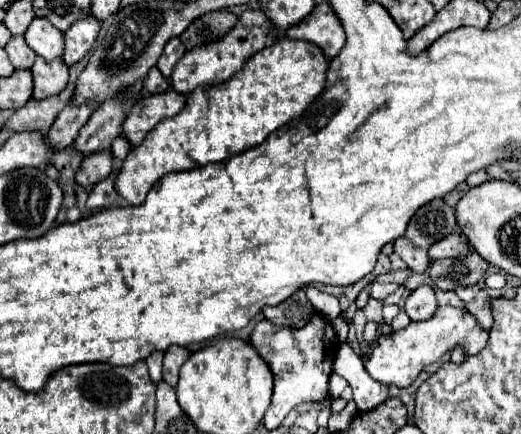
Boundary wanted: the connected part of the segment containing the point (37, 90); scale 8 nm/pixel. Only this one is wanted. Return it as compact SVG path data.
M36 58L32 66L34 76L34 98L48 98L54 94L60 94L68 84L68 66L62 58L56 58L52 62L46 62L44 58Z

